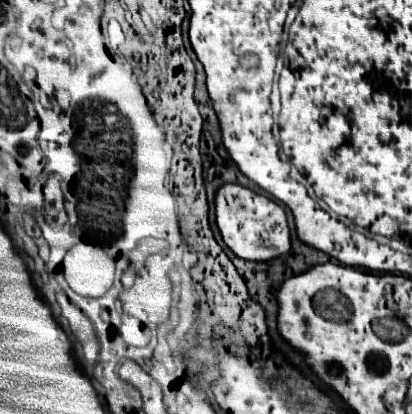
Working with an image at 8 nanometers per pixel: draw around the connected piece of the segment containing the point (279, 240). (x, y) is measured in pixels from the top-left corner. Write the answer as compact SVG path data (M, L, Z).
M225 184L217 192L215 210L217 210L217 226L221 230L221 236L225 244L235 252L235 256L263 262L263 260L273 260L291 250L289 224L285 212L277 202L269 200L267 196L261 196L237 184Z

